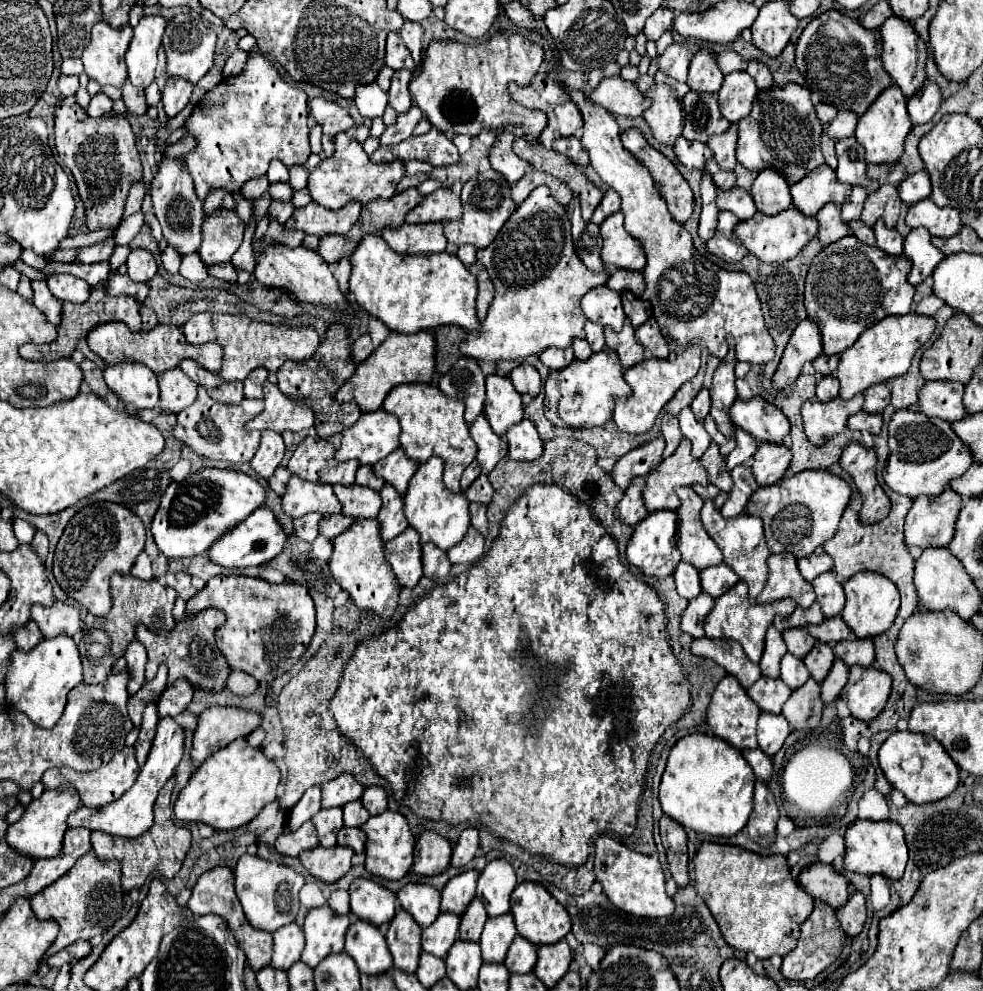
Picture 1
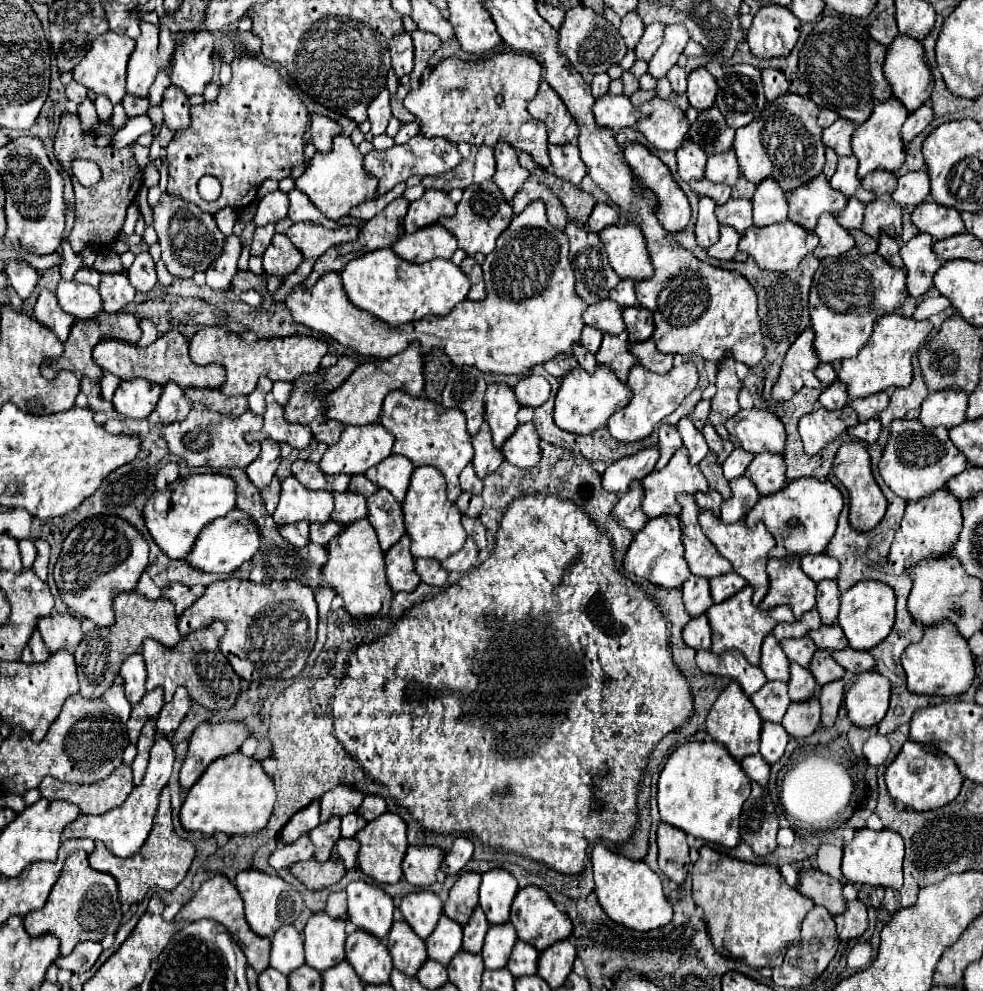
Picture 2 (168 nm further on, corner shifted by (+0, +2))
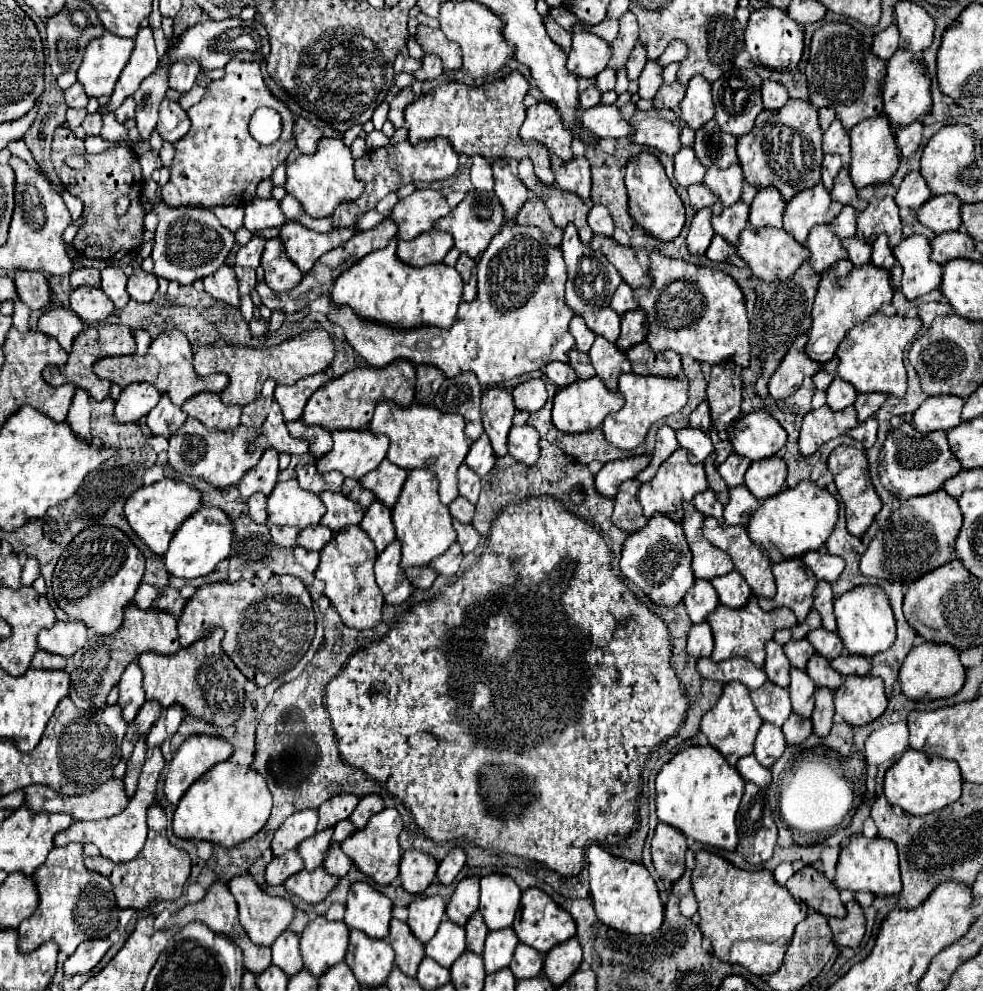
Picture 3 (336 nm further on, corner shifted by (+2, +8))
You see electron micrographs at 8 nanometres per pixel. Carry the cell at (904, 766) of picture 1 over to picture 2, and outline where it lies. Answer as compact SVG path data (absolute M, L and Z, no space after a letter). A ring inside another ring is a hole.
M914 741L904 743L898 757L886 767L884 777L888 795L914 811L932 811L954 801L964 781L950 757L936 751L924 751L924 745L918 745Z

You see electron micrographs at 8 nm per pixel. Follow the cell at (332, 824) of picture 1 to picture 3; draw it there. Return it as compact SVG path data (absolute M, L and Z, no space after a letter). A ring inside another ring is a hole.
M324 829L324 831L318 831L314 833L312 837L304 839L300 845L298 845L298 853L302 855L304 859L304 867L308 871L314 871L318 865L322 865L324 861L324 855L330 847L330 839L332 839L332 829Z

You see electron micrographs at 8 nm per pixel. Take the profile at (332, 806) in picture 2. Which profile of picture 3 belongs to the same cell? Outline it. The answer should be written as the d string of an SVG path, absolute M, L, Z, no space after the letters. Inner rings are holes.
M336 795L336 797L328 799L328 803L322 803L318 809L318 813L320 813L318 831L326 829L326 827L334 827L342 819L348 819L352 815L352 811L356 809L358 801L360 801L358 795Z

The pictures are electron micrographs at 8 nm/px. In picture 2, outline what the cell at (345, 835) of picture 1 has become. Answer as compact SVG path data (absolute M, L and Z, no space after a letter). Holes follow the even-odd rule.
M340 839L338 845L334 847L332 859L340 859L348 869L356 867L356 855L358 855L358 841L356 839Z

